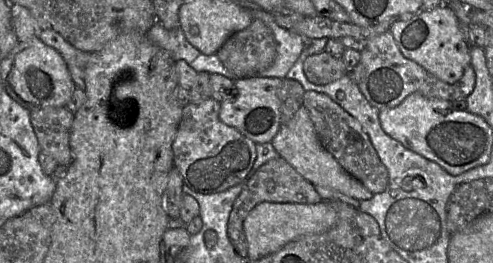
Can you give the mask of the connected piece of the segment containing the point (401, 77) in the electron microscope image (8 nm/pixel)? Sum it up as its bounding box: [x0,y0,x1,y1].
[358,30,476,110]

